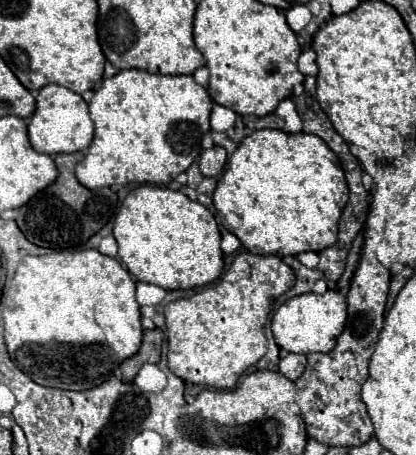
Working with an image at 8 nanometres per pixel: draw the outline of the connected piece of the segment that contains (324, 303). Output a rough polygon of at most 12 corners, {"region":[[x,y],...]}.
{"region":[[328,289],[280,305],[272,333],[286,351],[330,353],[346,297]]}

